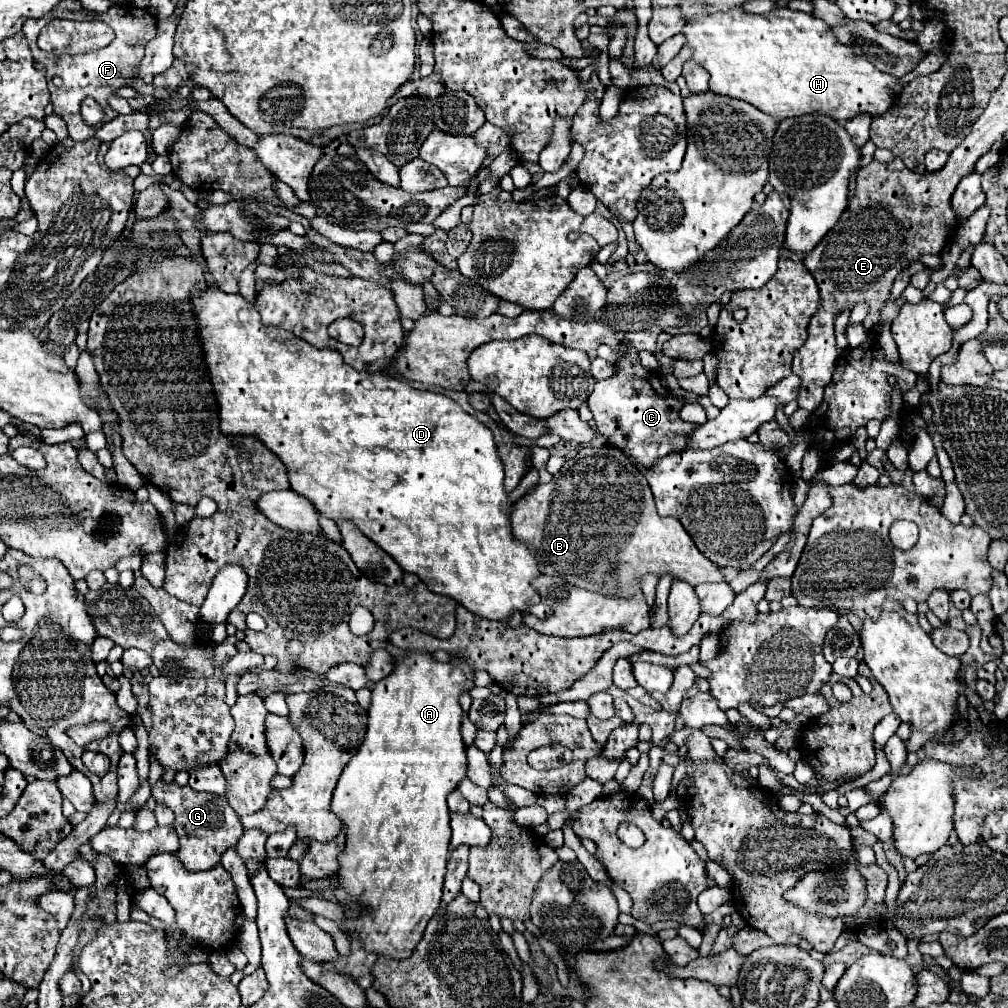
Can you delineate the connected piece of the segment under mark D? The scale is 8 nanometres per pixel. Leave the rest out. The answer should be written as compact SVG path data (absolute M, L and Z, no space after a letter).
M210 286L202 294L194 294L194 310L198 310L198 322L202 322L202 342L206 342L206 362L210 362L210 378L214 378L214 390L218 390L222 430L226 430L226 434L258 436L258 440L262 440L286 464L290 474L290 488L294 488L296 494L302 494L304 498L308 498L318 512L322 512L332 520L340 520L340 518L352 520L372 542L376 542L386 554L390 554L404 572L416 574L430 590L434 590L436 594L454 598L466 610L482 618L506 622L514 610L520 610L524 614L534 614L540 620L554 614L550 606L540 602L538 592L530 584L536 576L540 576L538 562L534 554L530 554L532 550L526 546L526 542L518 540L512 534L512 526L510 526L512 506L508 502L508 492L504 488L504 464L498 456L494 434L488 426L478 422L476 416L466 414L458 402L454 402L444 394L416 390L404 380L392 378L384 372L378 372L378 374L358 372L352 366L346 366L342 356L336 350L330 350L330 348L318 350L310 346L306 340L282 328L264 326L260 322L258 310L250 302L246 302L240 294L226 294L216 286Z

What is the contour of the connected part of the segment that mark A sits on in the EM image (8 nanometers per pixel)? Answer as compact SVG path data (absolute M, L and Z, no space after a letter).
M406 650L402 656L394 658L392 674L388 674L380 682L376 682L374 688L372 688L372 702L370 702L370 708L368 708L366 738L364 738L362 746L358 748L358 752L354 754L354 758L344 768L342 776L338 780L338 786L334 790L332 810L334 810L334 814L338 814L338 818L342 818L342 824L346 828L346 850L342 852L340 872L338 872L338 878L336 878L340 882L340 888L338 890L326 890L324 896L326 896L326 900L334 900L334 902L342 902L342 904L348 904L348 902L362 904L364 908L370 910L362 916L356 916L358 920L348 918L346 928L350 932L354 932L364 942L364 948L368 948L370 952L378 952L382 956L408 958L412 954L412 950L416 948L416 944L420 942L426 924L430 922L430 918L434 916L434 912L440 906L442 882L444 882L446 860L448 860L448 842L450 842L450 810L446 806L446 796L450 792L454 792L458 788L458 784L466 778L466 766L468 766L466 764L466 746L464 746L462 734L460 734L460 726L462 726L462 718L464 718L464 710L460 706L460 696L464 692L468 692L466 682L468 682L468 678L466 678L466 674L460 666L456 666L452 662L438 662L428 652Z

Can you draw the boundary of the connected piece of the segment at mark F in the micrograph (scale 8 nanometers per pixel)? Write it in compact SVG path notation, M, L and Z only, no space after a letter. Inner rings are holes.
M114 4L110 6L108 14L102 15L101 19L112 26L116 38L112 44L108 44L106 48L90 51L86 54L79 55L66 55L63 58L54 58L52 54L46 54L44 50L38 48L36 44L36 38L40 34L40 30L46 26L46 22L50 22L52 18L70 18L70 20L86 20L86 18L100 18L98 14L86 14L84 10L80 12L50 12L48 16L42 16L42 18L34 18L34 20L28 20L24 24L24 34L26 34L26 40L30 44L30 50L32 50L32 56L38 64L42 64L46 68L46 80L48 80L48 88L50 88L50 104L54 106L54 114L58 114L66 126L68 126L68 136L76 142L84 142L86 138L94 136L94 132L106 124L104 120L96 126L88 126L82 122L82 116L80 116L80 102L86 98L86 96L92 96L96 98L96 102L100 106L104 106L104 112L108 118L108 122L118 116L116 110L110 108L108 104L108 98L110 96L116 96L120 88L124 86L134 87L138 93L148 94L156 97L157 99L166 99L170 97L170 93L176 92L179 87L183 86L190 80L190 74L184 66L184 61L175 58L172 66L168 68L162 74L156 75L151 84L145 84L142 79L136 79L138 74L138 68L140 68L140 62L142 62L142 54L144 54L144 48L146 44L154 38L156 34L156 18L146 10L146 8L136 8L134 4ZM52 76L60 76L62 78L62 86L54 86L52 84Z

